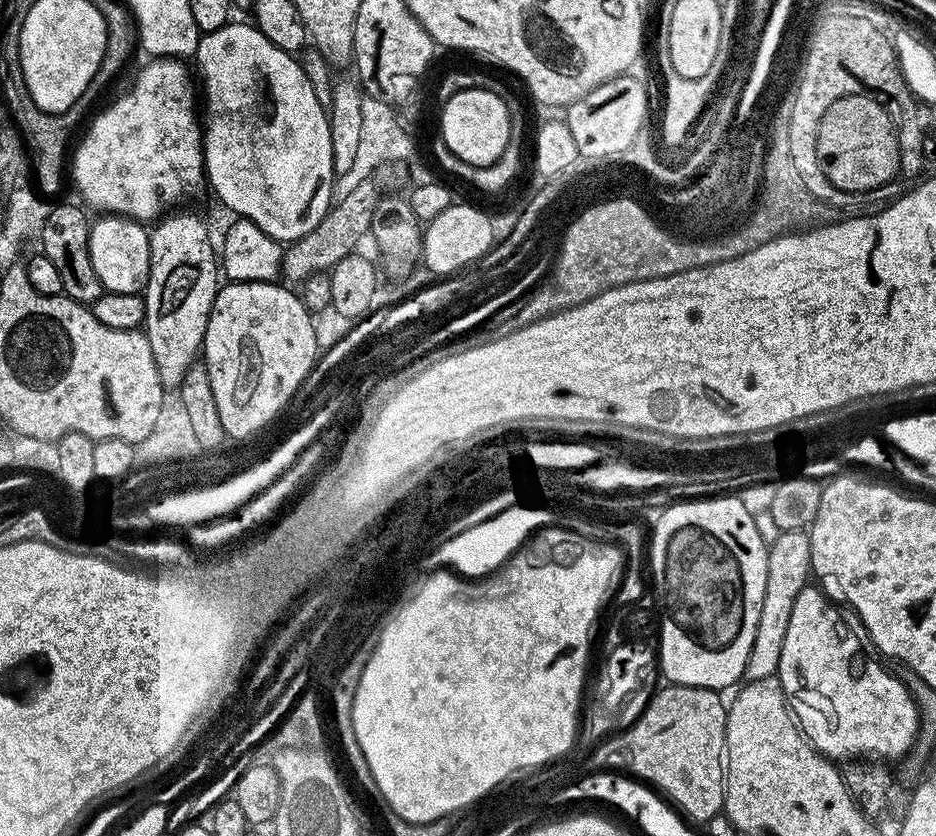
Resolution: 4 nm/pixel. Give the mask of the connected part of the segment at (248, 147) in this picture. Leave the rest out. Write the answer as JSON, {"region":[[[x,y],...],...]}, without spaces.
{"region":[[[229,22],[224,27],[205,32],[200,37],[200,45],[194,57],[194,63],[200,67],[200,76],[204,79],[204,92],[202,88],[202,104],[208,107],[208,121],[202,124],[202,135],[204,138],[204,171],[206,173],[207,187],[216,191],[216,196],[234,212],[237,217],[244,217],[254,222],[273,239],[279,242],[293,242],[310,234],[312,230],[329,212],[333,206],[332,186],[334,173],[332,171],[332,125],[329,113],[318,106],[318,98],[314,98],[314,90],[310,82],[306,82],[306,74],[302,74],[302,66],[299,59],[291,52],[283,52],[274,42],[265,38],[251,23],[235,24]]]}

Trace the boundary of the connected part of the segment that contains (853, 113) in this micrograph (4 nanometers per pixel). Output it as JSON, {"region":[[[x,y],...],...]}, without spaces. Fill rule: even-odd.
{"region":[[[864,92],[837,98],[828,103],[824,116],[819,121],[816,138],[819,166],[826,178],[842,191],[868,194],[868,191],[882,187],[901,171],[895,121],[893,124],[887,110],[874,99],[873,95]]]}

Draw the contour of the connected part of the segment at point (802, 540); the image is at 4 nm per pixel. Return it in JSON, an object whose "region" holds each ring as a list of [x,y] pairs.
{"region":[[[780,532],[776,541],[771,541],[766,566],[766,594],[762,598],[762,610],[758,614],[758,630],[754,634],[754,646],[750,646],[750,658],[746,658],[743,679],[761,680],[776,676],[780,671],[782,642],[786,639],[786,629],[790,623],[790,613],[794,610],[794,598],[809,587],[812,559],[808,532]]]}

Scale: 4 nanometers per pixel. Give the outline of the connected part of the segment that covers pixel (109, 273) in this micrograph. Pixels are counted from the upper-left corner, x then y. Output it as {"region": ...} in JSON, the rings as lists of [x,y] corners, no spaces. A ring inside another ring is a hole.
{"region":[[[104,214],[99,219],[90,230],[90,262],[94,262],[94,270],[98,273],[104,291],[143,293],[150,274],[149,229],[143,223],[129,220],[127,216]]]}

